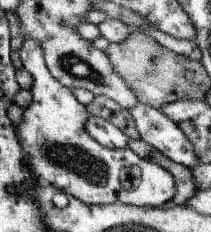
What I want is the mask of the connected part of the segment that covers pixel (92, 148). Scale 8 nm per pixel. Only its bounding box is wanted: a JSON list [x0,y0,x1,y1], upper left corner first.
[16,37,174,208]

